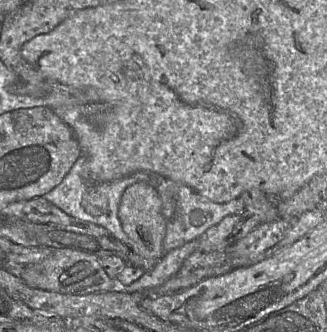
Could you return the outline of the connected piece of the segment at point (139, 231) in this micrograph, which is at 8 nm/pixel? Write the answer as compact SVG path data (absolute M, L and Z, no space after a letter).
M145 182L130 185L123 193L118 217L123 231L129 238L130 252L147 260L157 263L163 253L163 239L166 232L166 220L162 213L162 201L153 186Z

